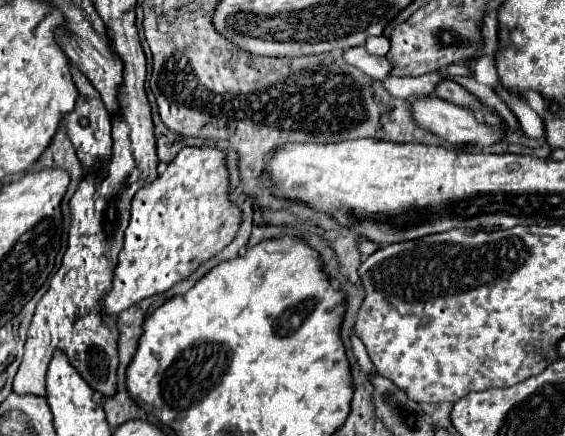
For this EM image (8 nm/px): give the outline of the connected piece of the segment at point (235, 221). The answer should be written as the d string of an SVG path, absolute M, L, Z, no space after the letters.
M183 147L163 175L133 197L125 245L105 309L119 315L137 301L163 293L227 247L241 225L241 209L229 199L229 169L217 147Z

